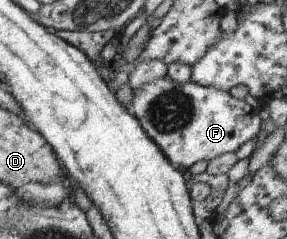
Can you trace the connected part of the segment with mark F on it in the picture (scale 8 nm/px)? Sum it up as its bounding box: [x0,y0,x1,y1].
[131,76,262,168]

